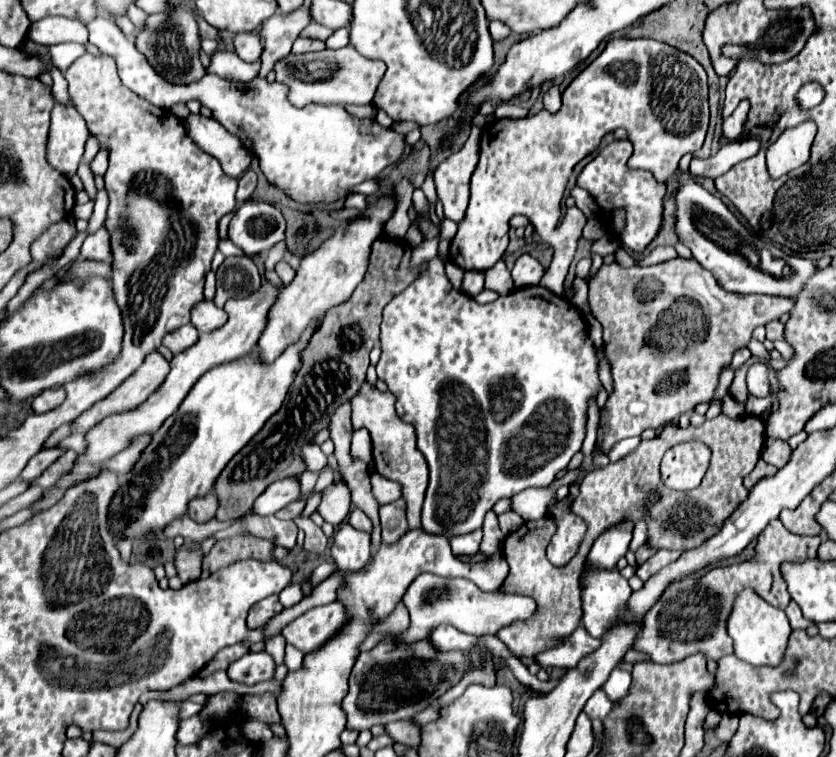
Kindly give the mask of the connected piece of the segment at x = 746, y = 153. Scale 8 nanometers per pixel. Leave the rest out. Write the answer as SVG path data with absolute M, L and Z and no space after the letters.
M751 138L722 146L706 160L692 158L690 172L694 178L712 178L725 174L735 164L754 156L760 148L759 138Z

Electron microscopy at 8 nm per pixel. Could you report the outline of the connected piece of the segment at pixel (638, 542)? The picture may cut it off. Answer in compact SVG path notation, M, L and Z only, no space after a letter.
M639 522L635 528L633 528L633 540L631 540L629 545L629 550L631 552L636 552L639 546L643 546L647 540L647 526L643 522Z

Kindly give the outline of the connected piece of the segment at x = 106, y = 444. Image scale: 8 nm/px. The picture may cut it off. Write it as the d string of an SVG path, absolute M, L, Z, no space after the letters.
M263 282L263 288L259 292L253 292L251 296L247 298L241 298L241 300L229 300L225 304L225 310L229 314L229 320L225 324L225 328L219 328L219 330L213 330L209 334L201 334L199 340L183 350L181 354L173 356L171 360L171 372L167 374L165 382L143 402L139 404L137 408L129 410L129 412L121 412L121 414L111 414L107 416L105 420L101 420L99 424L95 424L87 434L85 434L85 442L87 442L87 448L85 452L77 458L73 468L67 472L67 474L61 476L55 484L55 488L59 490L67 490L71 486L77 486L79 482L87 480L91 474L99 472L101 470L101 464L111 460L115 454L123 452L125 448L129 448L133 444L133 440L137 436L143 436L143 434L155 434L163 422L173 414L177 412L179 404L185 400L185 396L189 394L189 390L193 388L193 384L211 368L215 366L221 366L225 362L233 362L233 360L239 360L241 356L247 356L247 352L251 352L265 328L265 316L267 316L267 310L271 308L271 304L275 302L279 294L279 288L273 286L271 282Z

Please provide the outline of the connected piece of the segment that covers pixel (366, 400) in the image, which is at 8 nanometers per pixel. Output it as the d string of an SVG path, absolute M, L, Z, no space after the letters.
M363 384L359 390L359 396L355 396L353 402L353 426L355 428L367 428L371 432L373 440L373 460L375 468L381 476L399 482L401 484L401 496L407 502L407 520L409 528L417 530L421 528L421 506L427 490L427 462L425 456L417 450L415 444L415 428L395 414L395 402L389 392L379 392L375 388L369 388L369 384Z

